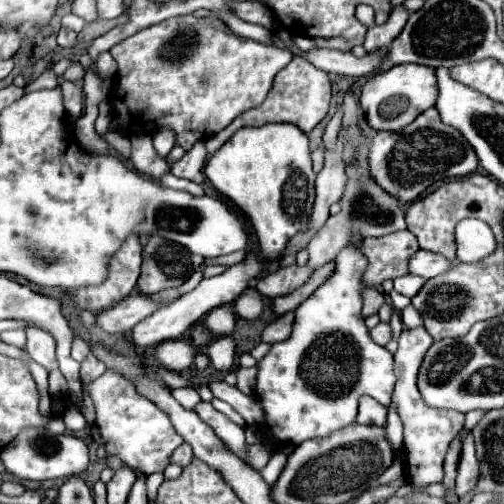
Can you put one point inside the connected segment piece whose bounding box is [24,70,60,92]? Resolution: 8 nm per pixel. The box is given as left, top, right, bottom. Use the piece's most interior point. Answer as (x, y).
(48, 79)

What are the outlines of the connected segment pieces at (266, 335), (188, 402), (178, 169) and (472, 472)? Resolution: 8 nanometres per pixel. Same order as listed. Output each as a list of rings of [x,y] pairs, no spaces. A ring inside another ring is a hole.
[[[294,312],[282,314],[280,318],[276,318],[274,322],[270,322],[264,332],[262,332],[262,342],[274,344],[274,342],[282,342],[290,338],[292,332],[292,322],[294,322]]]
[[[190,388],[173,389],[172,396],[188,410],[193,410],[194,404],[198,404],[198,394],[196,390],[190,390]]]
[[[200,140],[198,144],[194,144],[194,146],[182,156],[182,160],[172,162],[170,172],[172,172],[174,176],[178,176],[178,178],[188,178],[188,180],[192,180],[192,182],[202,184],[202,180],[204,180],[202,168],[204,168],[206,158],[208,158],[206,146],[204,146],[204,142]]]
[[[468,432],[462,442],[462,454],[458,462],[458,476],[456,476],[458,496],[472,492],[478,482],[478,476],[480,476],[480,468],[478,468],[478,458],[474,454],[474,436],[472,432]]]

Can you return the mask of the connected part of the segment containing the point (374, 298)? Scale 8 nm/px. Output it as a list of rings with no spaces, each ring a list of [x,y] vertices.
[[[366,288],[364,290],[364,308],[362,308],[362,316],[372,316],[378,314],[380,306],[386,302],[386,296],[374,288]]]

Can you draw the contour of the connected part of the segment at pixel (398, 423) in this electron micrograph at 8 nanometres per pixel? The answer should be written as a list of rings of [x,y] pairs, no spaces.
[[[390,404],[390,410],[388,410],[388,422],[386,422],[386,432],[388,432],[390,442],[394,444],[394,450],[398,452],[400,446],[402,446],[402,420],[400,420],[400,416],[398,416],[396,404]]]

